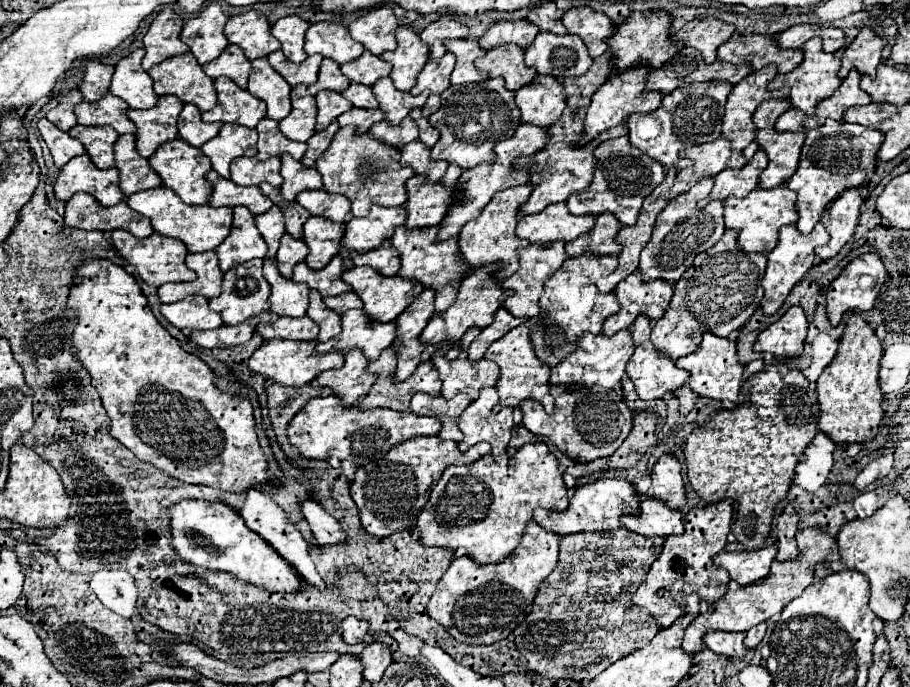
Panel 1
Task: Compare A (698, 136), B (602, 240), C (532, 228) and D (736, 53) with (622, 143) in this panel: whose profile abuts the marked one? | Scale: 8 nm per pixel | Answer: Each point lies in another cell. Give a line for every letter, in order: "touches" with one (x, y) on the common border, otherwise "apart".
A: touches (644, 153)
B: touches (611, 213)
C: touches (577, 215)
D: apart

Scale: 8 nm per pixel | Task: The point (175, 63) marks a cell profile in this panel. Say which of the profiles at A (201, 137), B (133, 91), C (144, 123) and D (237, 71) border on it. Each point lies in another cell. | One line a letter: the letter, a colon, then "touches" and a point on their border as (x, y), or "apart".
A: touches (194, 105)
B: touches (152, 84)
C: touches (174, 95)
D: touches (207, 74)

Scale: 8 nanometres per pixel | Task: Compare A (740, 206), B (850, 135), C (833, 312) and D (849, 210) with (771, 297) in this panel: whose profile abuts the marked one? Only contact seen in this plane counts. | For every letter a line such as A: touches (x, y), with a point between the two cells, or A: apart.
A: touches (778, 236)
B: touches (805, 233)
C: apart
D: touches (828, 235)

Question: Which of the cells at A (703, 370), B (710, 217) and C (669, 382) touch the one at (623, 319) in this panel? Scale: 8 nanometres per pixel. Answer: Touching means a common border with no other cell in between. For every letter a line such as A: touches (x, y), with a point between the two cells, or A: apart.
A: apart
B: touches (654, 279)
C: touches (641, 313)

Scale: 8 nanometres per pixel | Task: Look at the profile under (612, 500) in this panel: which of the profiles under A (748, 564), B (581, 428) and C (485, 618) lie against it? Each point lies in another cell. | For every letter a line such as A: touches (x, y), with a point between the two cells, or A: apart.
A: apart
B: apart
C: touches (544, 528)

